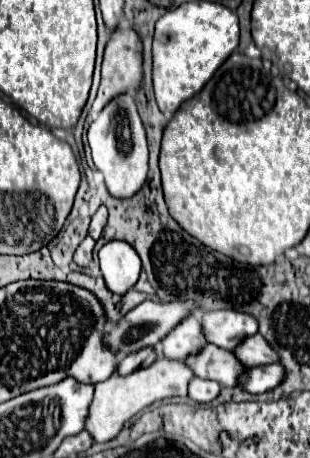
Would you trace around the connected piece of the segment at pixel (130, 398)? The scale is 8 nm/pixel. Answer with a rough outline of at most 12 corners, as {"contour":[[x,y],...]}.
{"contour":[[158,358],[96,384],[86,430],[116,438],[158,400],[188,396],[194,374]]}

